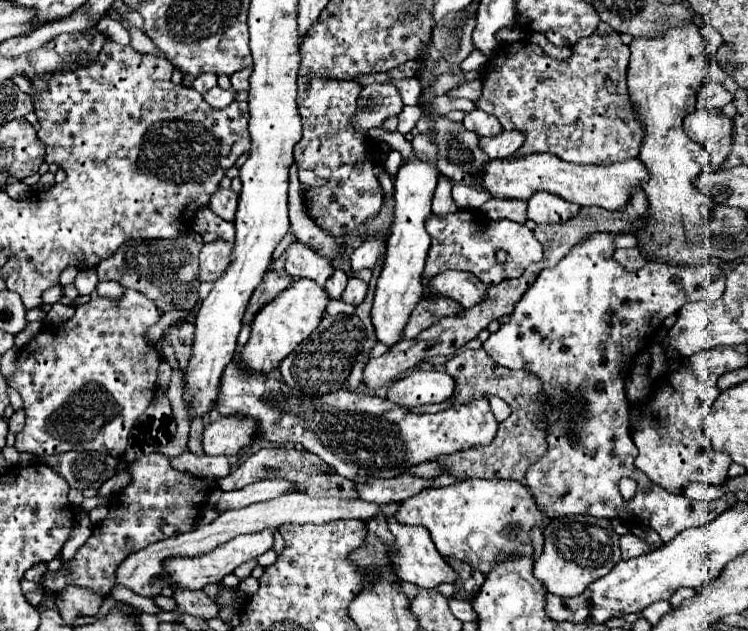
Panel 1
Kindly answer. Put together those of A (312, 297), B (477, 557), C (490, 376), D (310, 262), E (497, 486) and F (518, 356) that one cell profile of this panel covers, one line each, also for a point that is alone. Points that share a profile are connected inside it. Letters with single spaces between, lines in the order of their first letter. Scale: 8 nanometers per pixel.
A
B E
C
D
F

